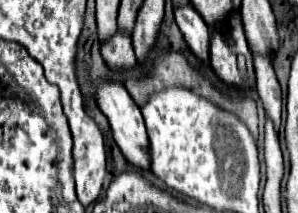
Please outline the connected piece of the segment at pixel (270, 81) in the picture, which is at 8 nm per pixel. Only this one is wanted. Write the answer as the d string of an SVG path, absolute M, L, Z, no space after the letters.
M254 56L254 66L256 66L256 76L258 76L258 94L264 104L266 116L274 122L274 130L280 130L280 112L282 112L282 94L280 94L280 84L276 80L274 68L268 58Z

